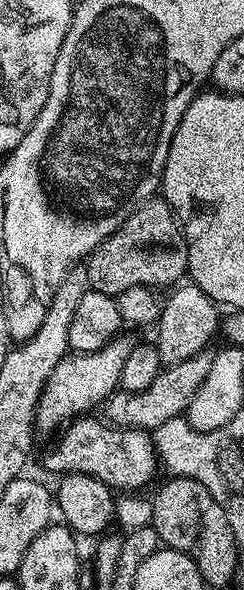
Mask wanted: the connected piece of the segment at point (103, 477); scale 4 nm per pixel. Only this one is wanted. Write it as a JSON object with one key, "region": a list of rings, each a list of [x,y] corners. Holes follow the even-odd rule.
{"region":[[[79,418],[62,429],[59,444],[47,452],[43,464],[51,472],[66,474],[76,472],[97,478],[112,490],[143,490],[160,467],[152,437],[141,428],[108,426],[102,419]],[[123,488],[123,489],[119,489]]]}

